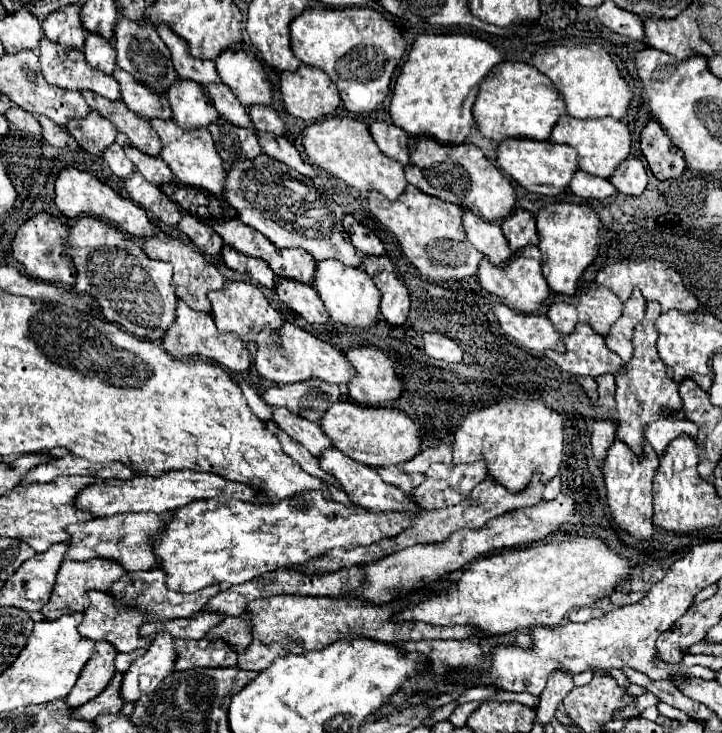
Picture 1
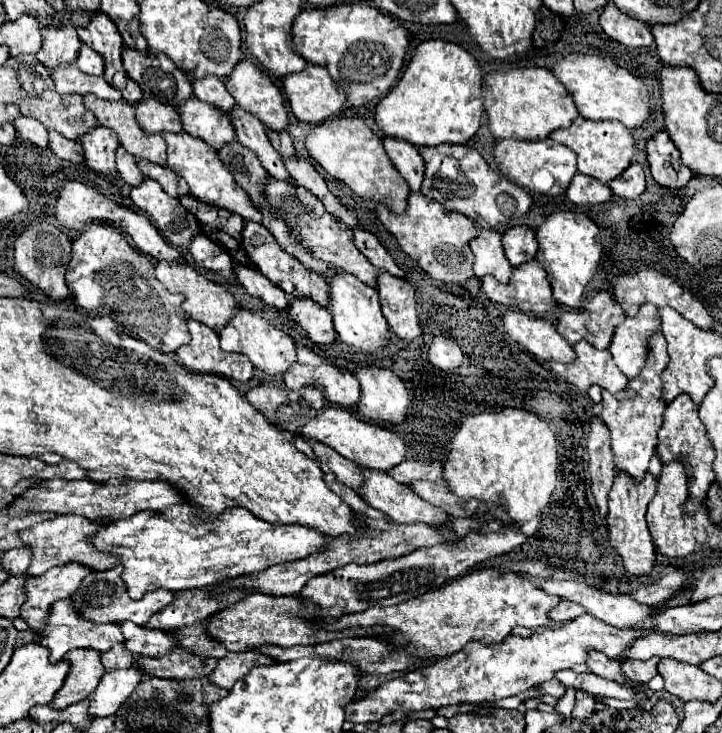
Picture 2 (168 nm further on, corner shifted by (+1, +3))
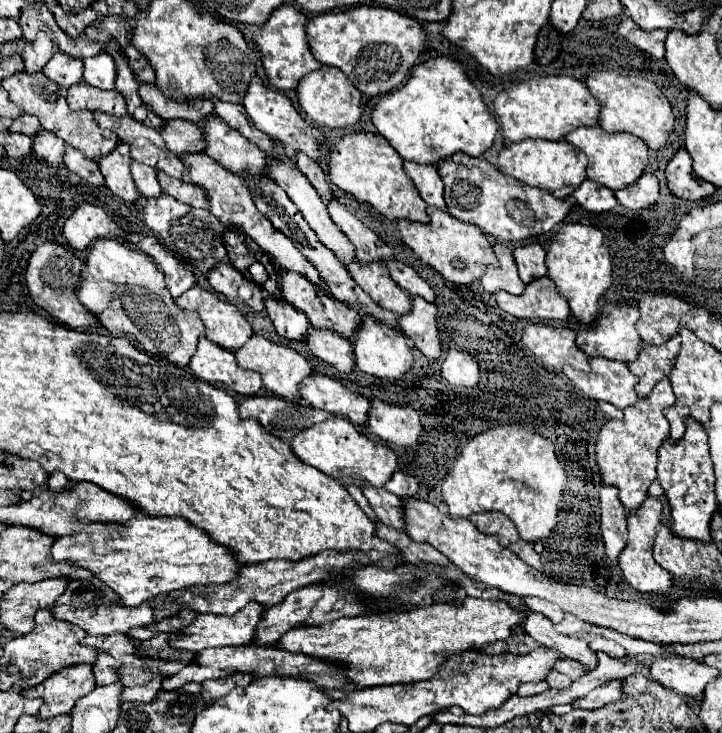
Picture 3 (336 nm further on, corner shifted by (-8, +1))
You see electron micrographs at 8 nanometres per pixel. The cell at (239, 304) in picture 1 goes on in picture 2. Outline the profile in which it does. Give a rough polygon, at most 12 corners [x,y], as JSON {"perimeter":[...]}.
{"perimeter":[[238,310],[220,334],[224,352],[282,376],[296,362],[294,340],[260,314]]}

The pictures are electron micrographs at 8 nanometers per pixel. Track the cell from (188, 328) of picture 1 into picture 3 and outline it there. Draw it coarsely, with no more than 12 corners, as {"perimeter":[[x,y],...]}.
{"perimeter":[[199,338],[189,362],[197,378],[245,396],[263,388],[257,372],[233,352]]}

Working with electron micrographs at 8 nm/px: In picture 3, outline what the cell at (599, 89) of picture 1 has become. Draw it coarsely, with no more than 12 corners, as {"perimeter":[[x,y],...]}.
{"perimeter":[[591,72],[603,130],[665,146],[675,116],[655,82]]}

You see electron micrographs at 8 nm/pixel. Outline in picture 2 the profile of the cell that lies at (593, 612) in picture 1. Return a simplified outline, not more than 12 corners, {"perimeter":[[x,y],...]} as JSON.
{"perimeter":[[562,600],[550,610],[550,620],[574,620],[584,608]]}

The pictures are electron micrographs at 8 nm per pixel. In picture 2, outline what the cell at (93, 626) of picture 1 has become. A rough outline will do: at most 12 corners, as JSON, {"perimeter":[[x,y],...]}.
{"perimeter":[[54,602],[36,642],[58,662],[76,648],[124,642],[118,624],[96,626],[72,602]]}

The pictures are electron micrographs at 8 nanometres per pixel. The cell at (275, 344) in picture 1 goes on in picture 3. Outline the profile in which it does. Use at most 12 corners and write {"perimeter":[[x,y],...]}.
{"perimeter":[[313,372],[299,394],[313,408],[365,424],[369,400]]}

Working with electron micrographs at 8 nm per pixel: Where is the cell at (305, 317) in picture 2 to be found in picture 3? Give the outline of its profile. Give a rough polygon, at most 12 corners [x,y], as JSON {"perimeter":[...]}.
{"perimeter":[[309,328],[313,356],[347,374],[355,364],[351,342],[339,332]]}

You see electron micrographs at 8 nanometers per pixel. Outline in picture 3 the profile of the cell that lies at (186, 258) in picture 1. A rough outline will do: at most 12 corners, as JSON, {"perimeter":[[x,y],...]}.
{"perimeter":[[195,284],[175,298],[197,310],[205,336],[227,350],[253,334],[237,306]]}

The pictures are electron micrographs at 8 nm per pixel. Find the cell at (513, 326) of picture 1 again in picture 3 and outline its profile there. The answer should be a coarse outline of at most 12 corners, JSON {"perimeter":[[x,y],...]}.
{"perimeter":[[527,324],[523,344],[547,368],[589,370],[575,332]]}

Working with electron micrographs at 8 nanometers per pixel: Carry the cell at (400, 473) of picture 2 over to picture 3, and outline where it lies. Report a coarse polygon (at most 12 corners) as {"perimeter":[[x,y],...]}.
{"perimeter":[[395,472],[385,484],[399,498],[411,498],[421,482],[407,472]]}

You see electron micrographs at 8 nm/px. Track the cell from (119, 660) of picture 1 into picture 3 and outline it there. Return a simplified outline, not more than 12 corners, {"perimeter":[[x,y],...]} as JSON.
{"perimeter":[[107,652],[93,662],[97,684],[119,680],[121,662]]}

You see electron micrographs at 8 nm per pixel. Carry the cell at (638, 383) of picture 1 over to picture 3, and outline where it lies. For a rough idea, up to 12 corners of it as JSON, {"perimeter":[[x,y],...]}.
{"perimeter":[[665,376],[647,398],[607,420],[599,468],[625,508],[657,478],[675,402]]}

